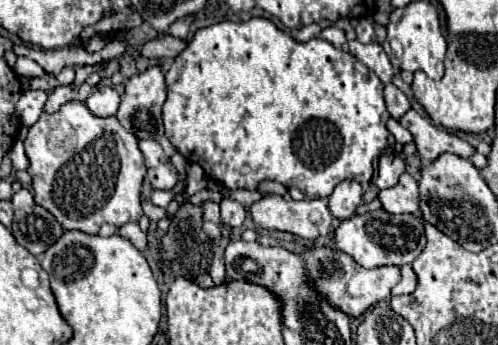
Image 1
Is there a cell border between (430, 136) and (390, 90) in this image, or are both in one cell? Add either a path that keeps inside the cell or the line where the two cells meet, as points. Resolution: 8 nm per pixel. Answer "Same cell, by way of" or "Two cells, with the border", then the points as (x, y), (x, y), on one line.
Two cells, with the border (399, 120), (408, 111), (410, 111), (411, 108)

